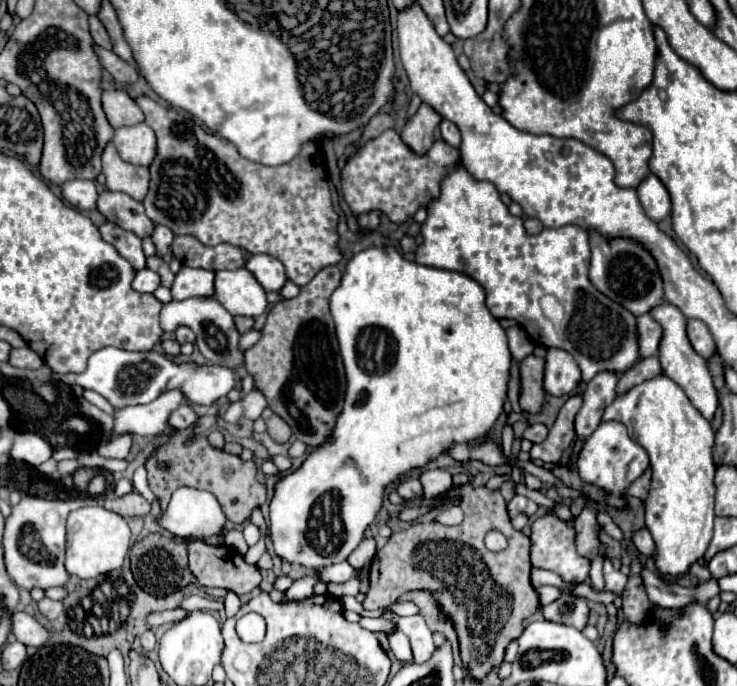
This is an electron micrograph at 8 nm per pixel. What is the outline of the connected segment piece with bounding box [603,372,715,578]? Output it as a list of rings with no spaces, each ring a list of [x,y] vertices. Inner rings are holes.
[[[663,372],[629,388],[623,396],[617,396],[607,406],[603,420],[621,422],[629,438],[647,450],[653,478],[645,500],[645,526],[653,534],[657,546],[655,562],[663,574],[683,578],[689,566],[703,558],[713,534],[715,464],[711,460],[711,448],[715,432],[711,424]]]

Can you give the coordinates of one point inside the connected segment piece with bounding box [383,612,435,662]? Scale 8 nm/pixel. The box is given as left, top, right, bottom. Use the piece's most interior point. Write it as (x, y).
(414, 627)

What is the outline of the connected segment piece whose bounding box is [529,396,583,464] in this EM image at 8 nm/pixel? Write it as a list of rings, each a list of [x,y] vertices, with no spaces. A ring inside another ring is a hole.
[[[571,396],[563,404],[553,428],[549,430],[547,440],[541,442],[541,444],[535,444],[531,448],[531,452],[529,452],[531,460],[543,460],[545,464],[557,464],[561,460],[563,452],[569,448],[569,444],[575,438],[573,420],[575,420],[575,414],[579,412],[581,404],[583,404],[581,396]]]

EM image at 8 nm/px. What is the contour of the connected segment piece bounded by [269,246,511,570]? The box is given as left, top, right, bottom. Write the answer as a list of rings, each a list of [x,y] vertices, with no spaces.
[[[393,246],[383,248],[365,248],[357,252],[345,266],[345,272],[341,276],[339,286],[329,298],[331,304],[331,316],[335,320],[335,334],[339,342],[339,352],[343,358],[345,374],[347,374],[347,394],[345,394],[345,406],[343,412],[337,418],[335,432],[329,438],[327,444],[315,448],[303,466],[285,478],[279,478],[275,486],[275,496],[271,500],[271,540],[275,546],[277,556],[289,560],[291,564],[303,564],[315,570],[321,570],[329,564],[343,562],[349,558],[349,554],[359,546],[363,540],[363,532],[367,526],[375,520],[375,516],[381,510],[381,502],[385,498],[385,486],[405,472],[413,468],[425,466],[429,460],[441,456],[441,452],[447,450],[449,444],[455,442],[473,442],[477,438],[483,438],[493,422],[503,412],[503,400],[507,396],[507,380],[509,380],[509,366],[511,366],[511,352],[507,346],[507,336],[501,324],[489,314],[485,306],[485,292],[483,288],[469,276],[461,272],[449,272],[449,270],[437,270],[427,268],[415,262],[405,260]]]

